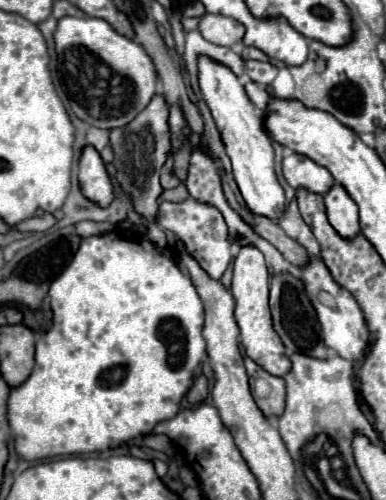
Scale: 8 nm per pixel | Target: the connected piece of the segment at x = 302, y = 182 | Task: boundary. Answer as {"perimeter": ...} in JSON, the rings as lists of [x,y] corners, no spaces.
{"perimeter":[[[290,154],[282,160],[282,174],[292,188],[306,188],[316,194],[324,194],[334,184],[334,178],[326,168],[300,154]]]}

